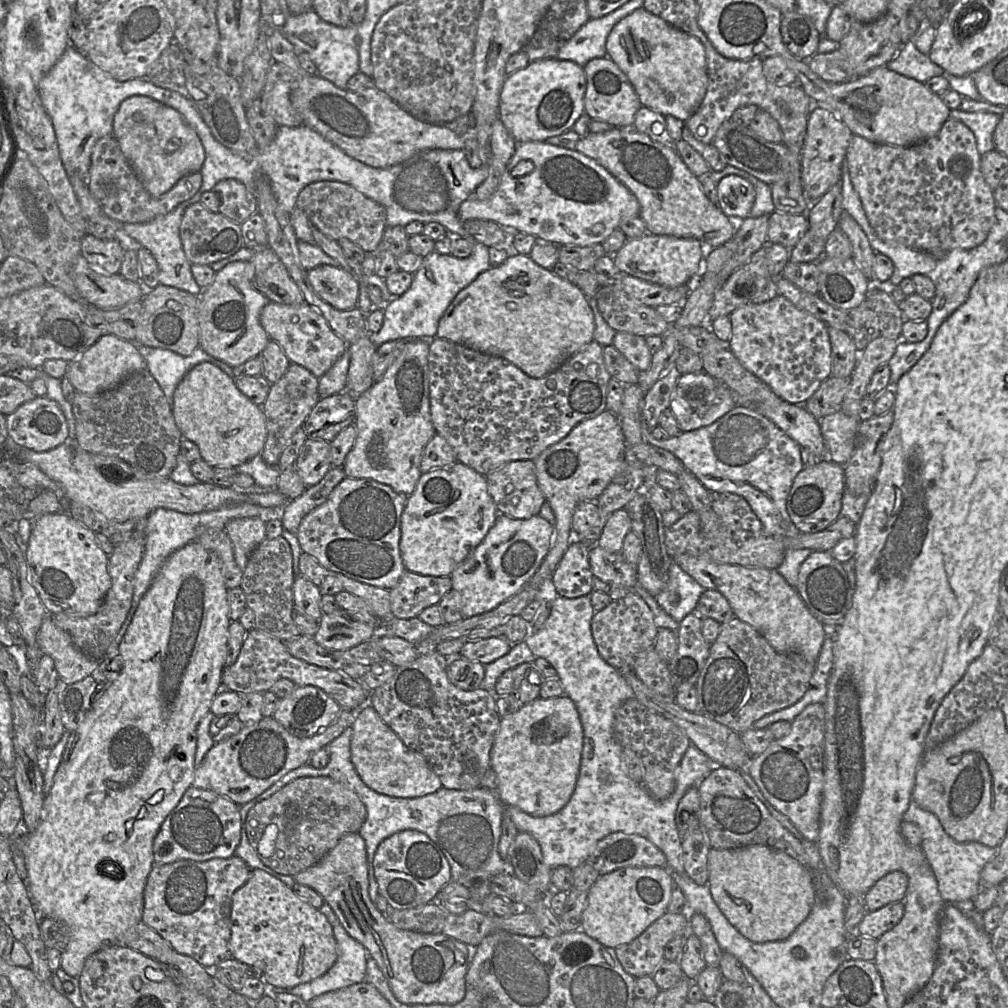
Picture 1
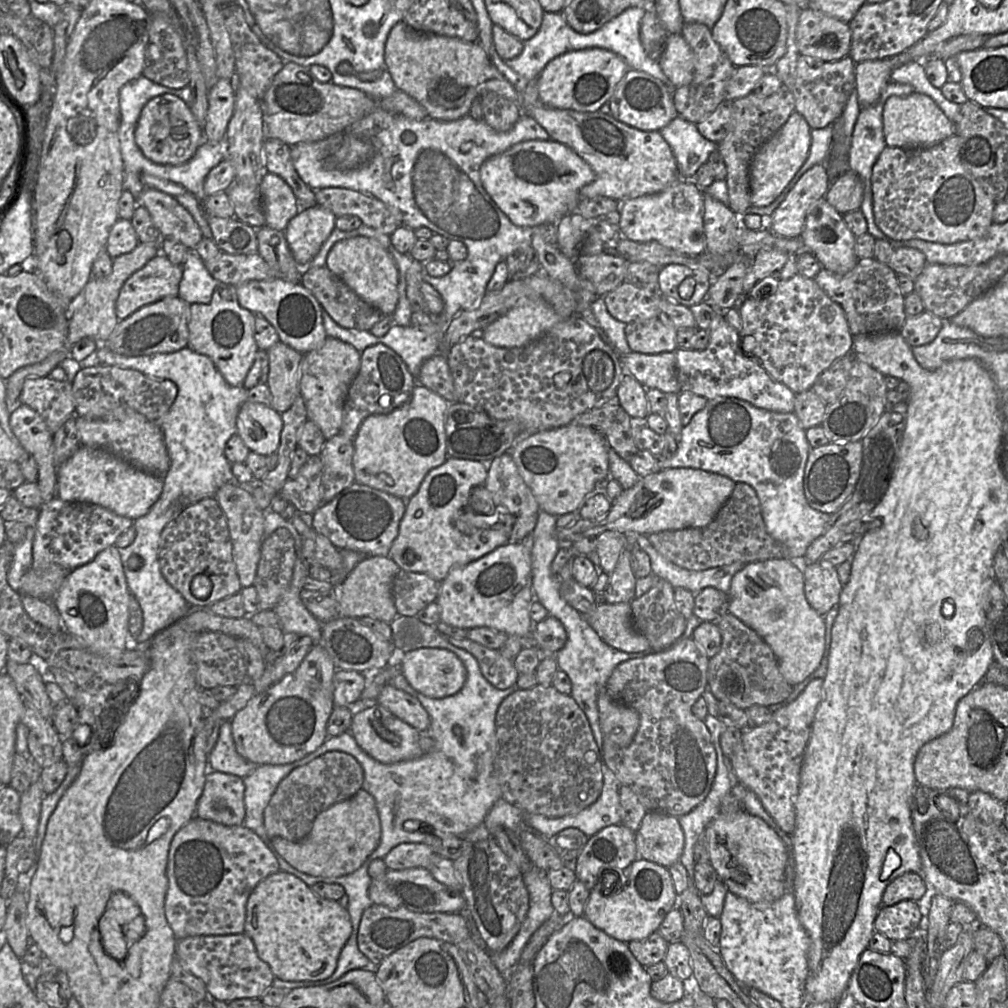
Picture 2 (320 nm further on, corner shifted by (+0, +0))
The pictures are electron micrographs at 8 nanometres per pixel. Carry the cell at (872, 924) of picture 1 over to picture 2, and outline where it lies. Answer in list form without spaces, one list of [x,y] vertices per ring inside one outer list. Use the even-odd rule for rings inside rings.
[[[901,901],[890,907],[881,907],[874,921],[874,929],[892,942],[905,941],[919,932],[922,914],[916,901]]]

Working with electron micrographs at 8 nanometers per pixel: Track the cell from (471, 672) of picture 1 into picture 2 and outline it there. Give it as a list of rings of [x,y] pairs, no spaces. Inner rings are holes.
[[[419,648],[398,657],[402,674],[410,686],[420,694],[434,699],[452,696],[464,686],[467,671],[462,661],[451,651],[440,648]]]

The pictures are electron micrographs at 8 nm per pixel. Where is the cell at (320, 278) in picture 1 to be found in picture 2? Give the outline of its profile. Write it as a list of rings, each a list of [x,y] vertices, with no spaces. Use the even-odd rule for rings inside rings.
[[[357,236],[338,241],[329,251],[325,267],[341,278],[363,301],[392,315],[398,300],[399,271],[392,255],[374,238]]]

